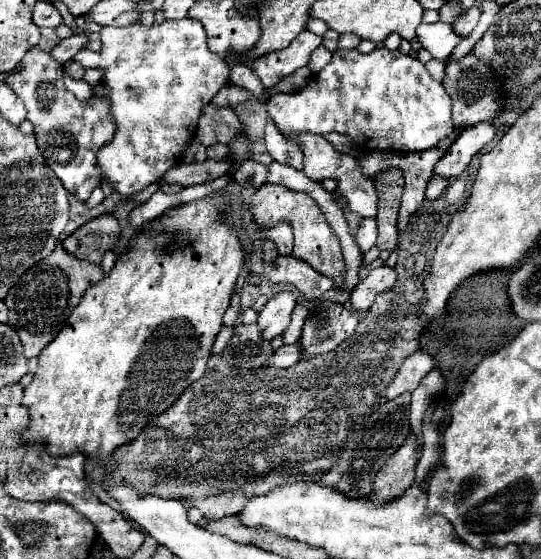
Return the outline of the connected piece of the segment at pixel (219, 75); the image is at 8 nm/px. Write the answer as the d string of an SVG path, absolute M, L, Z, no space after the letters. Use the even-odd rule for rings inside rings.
M189 17L179 21L163 21L153 27L103 27L99 35L103 41L103 49L99 53L103 53L101 57L105 59L103 83L111 89L107 99L111 101L117 133L109 145L99 149L97 165L103 179L107 179L117 193L127 197L143 191L181 161L185 145L195 137L201 109L211 103L223 85L227 85L229 65L209 51L203 25Z

